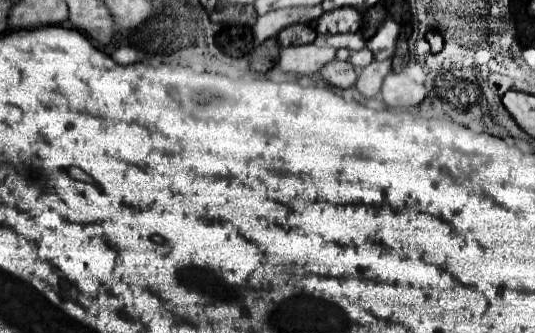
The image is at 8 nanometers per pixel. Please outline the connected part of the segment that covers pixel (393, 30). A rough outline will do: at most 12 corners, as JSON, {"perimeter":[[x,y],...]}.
{"perimeter":[[387,17],[367,41],[377,61],[393,57],[399,23]]}

